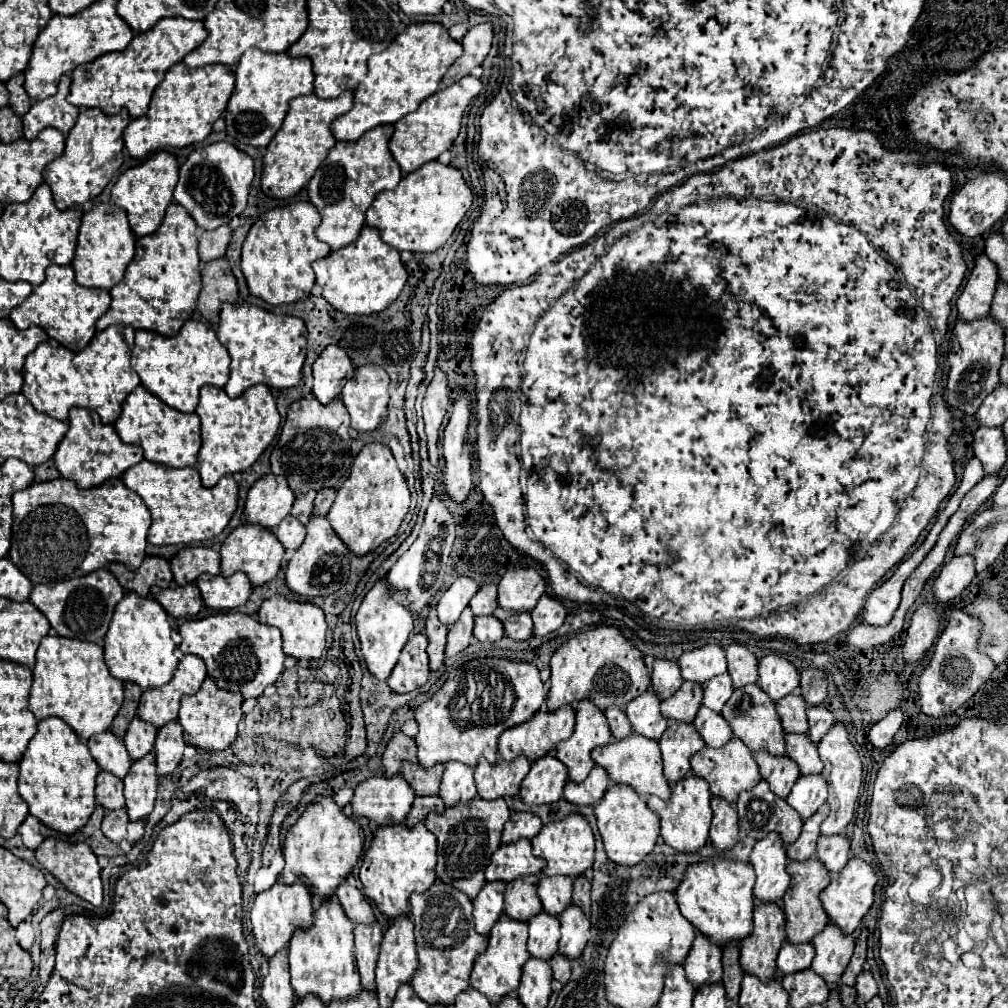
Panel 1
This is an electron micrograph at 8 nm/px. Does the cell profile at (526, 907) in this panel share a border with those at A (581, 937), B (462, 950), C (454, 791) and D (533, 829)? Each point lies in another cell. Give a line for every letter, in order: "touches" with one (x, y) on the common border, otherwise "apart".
A: apart
B: apart
C: apart
D: apart

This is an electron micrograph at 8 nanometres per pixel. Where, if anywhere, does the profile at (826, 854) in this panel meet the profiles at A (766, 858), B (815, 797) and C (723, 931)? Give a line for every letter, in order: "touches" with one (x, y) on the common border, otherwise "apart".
A: apart
B: apart
C: apart

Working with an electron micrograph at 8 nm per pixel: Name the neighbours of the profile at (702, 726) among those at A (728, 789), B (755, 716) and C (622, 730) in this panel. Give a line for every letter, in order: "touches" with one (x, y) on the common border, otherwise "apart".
A: touches (718, 746)
B: touches (727, 723)
C: apart

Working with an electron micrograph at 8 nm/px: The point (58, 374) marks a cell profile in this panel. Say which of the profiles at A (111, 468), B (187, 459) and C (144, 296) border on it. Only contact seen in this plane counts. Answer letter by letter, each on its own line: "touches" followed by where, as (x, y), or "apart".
A: touches (92, 411)
B: touches (123, 402)
C: touches (116, 324)

